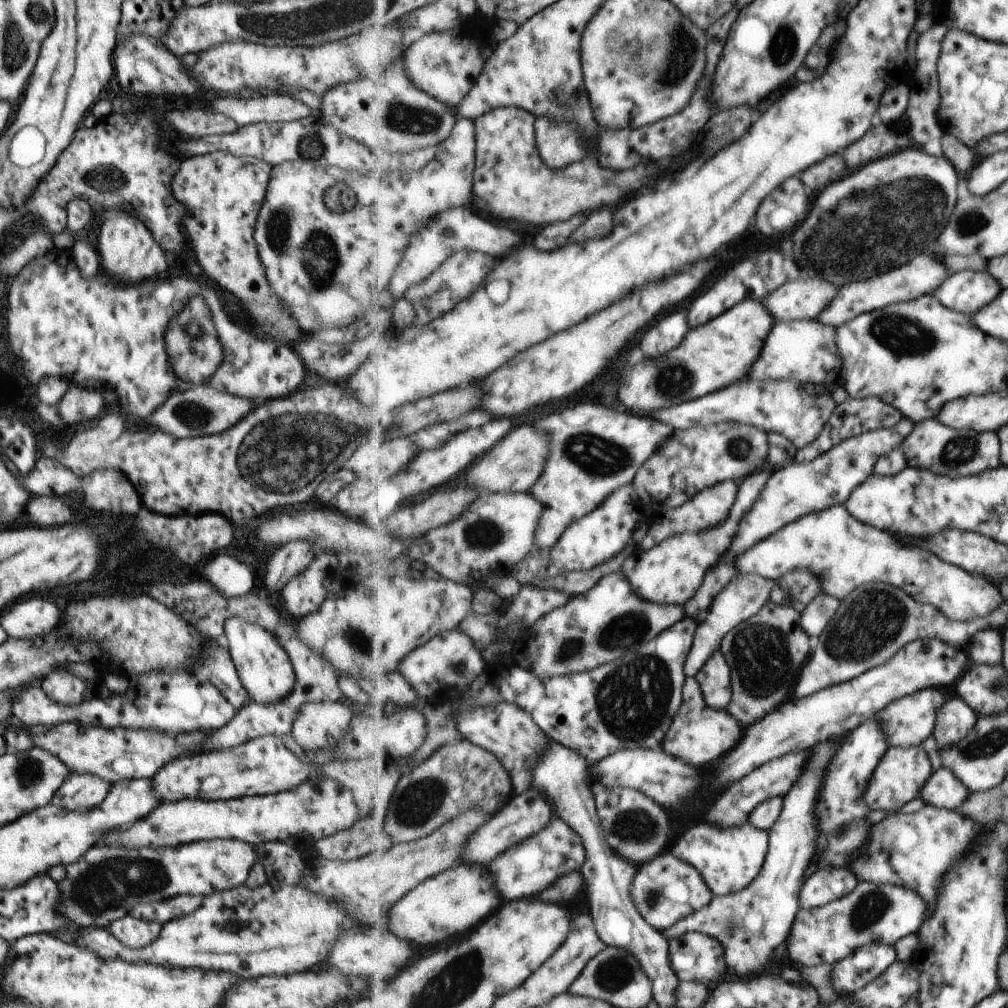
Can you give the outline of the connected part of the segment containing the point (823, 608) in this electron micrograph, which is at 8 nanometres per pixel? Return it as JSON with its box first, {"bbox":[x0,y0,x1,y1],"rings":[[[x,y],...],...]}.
{"bbox":[802,593,841,638],"rings":[[[821,593],[809,606],[802,612],[802,626],[809,636],[818,638],[828,628],[830,622],[836,617],[840,609],[841,600],[827,593]]]}

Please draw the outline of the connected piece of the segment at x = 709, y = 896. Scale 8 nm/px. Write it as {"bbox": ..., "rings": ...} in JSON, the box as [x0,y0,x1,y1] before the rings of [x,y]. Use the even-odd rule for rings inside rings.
{"bbox":[631,852,717,932],"rings":[[[672,852],[661,853],[661,858],[640,865],[631,892],[637,910],[651,926],[661,932],[682,918],[703,909],[717,898],[701,873],[692,864],[677,858]]]}

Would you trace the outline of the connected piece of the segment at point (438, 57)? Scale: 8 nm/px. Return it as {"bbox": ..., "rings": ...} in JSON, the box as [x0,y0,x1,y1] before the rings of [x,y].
{"bbox":[403,32,485,109],"rings":[[[434,32],[421,37],[419,42],[413,42],[403,56],[404,70],[409,72],[409,78],[417,88],[433,95],[444,102],[449,108],[456,109],[475,86],[475,79],[485,66],[481,56],[481,48],[475,40],[465,36],[455,36],[453,32]]]}

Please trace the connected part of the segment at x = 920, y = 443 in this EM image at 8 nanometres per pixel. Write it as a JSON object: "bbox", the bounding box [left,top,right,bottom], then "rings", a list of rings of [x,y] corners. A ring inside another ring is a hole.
{"bbox":[899,418,1002,479],"rings":[[[937,418],[915,424],[914,431],[899,448],[908,458],[909,467],[933,470],[935,474],[943,474],[954,479],[978,475],[1002,465],[1002,444],[999,434],[954,429]]]}

